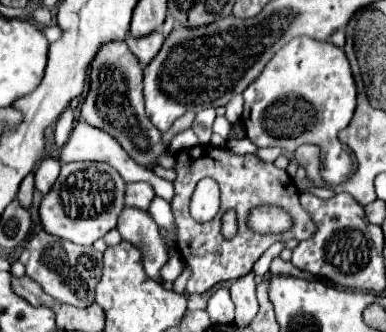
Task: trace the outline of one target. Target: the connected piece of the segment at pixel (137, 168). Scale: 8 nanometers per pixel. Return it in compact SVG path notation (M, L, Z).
M79 119L71 131L71 137L69 141L63 145L61 149L61 163L71 163L71 161L103 161L107 165L111 165L113 169L119 171L119 175L129 183L129 181L147 181L151 184L156 192L156 195L165 199L167 202L171 202L174 195L174 187L172 182L162 179L151 173L151 171L145 171L143 165L135 163L127 151L123 151L123 147L117 143L117 139L113 139L111 135L107 135L105 131L99 131L97 127L91 127L89 123L85 123L83 119Z

